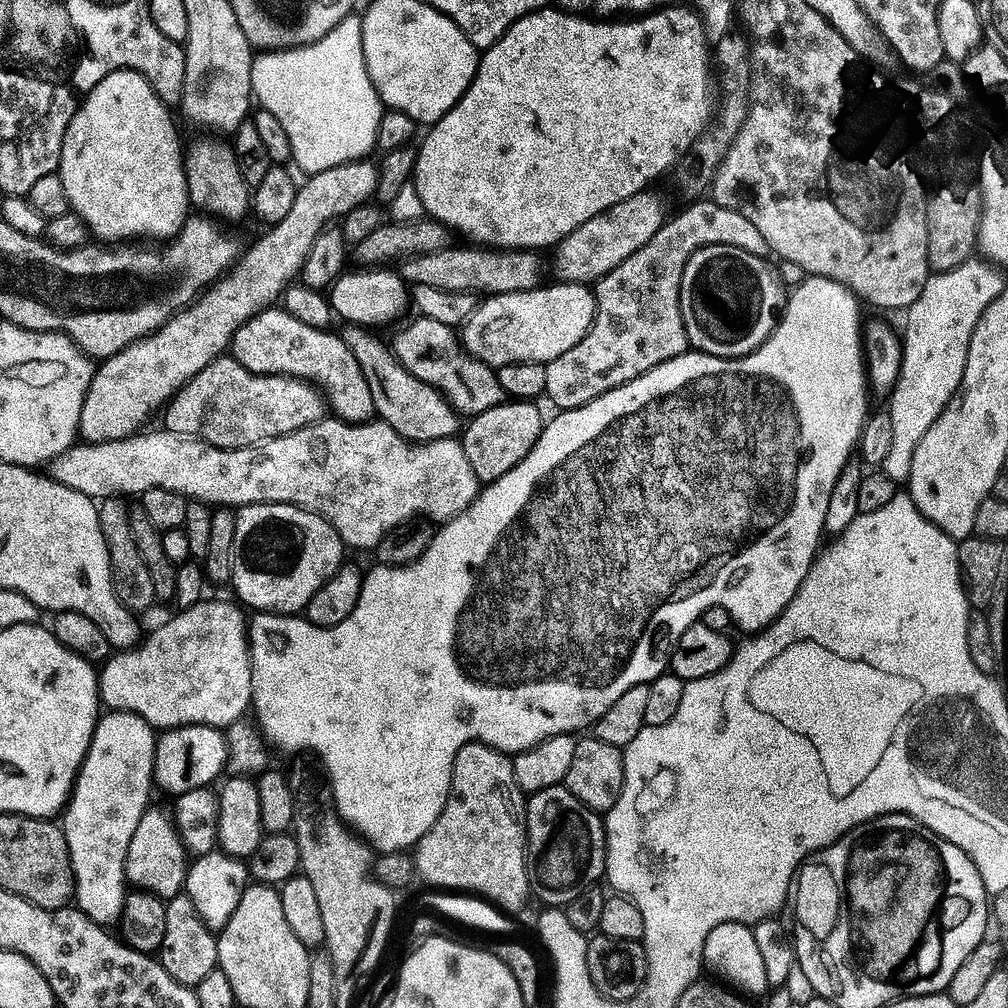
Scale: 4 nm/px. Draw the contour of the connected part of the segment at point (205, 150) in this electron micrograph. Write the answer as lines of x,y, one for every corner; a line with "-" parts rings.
204,140
185,157
189,203
214,218
242,218
251,211
252,190
243,180
233,147
218,140

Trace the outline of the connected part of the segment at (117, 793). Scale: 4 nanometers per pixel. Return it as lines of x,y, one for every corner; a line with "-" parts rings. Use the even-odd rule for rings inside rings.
109,711
101,715
88,756
80,767
80,777
72,788
68,807
62,813
68,862
72,865
75,907
91,918
93,923
101,926
111,926
115,920
117,923
126,911
126,854
130,850
130,842
134,842
134,830
138,830
142,818
149,811
148,799
154,793
157,739
154,729
134,714

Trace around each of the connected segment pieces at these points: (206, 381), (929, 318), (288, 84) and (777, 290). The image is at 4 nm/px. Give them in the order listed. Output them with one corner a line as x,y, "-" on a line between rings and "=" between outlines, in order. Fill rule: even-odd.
219,358
197,374
167,405
163,427
210,447
240,451
312,427
329,415
324,393
292,376
258,376
233,358
=
980,258
966,261
958,270
937,272
933,274
922,292
922,298
914,302
914,306
907,309
908,325
902,328
902,343
904,345
904,362
900,371
900,381
892,391
890,415
894,422
894,447
890,450
890,458
883,466
883,473
893,480
897,486
904,486
912,479
914,466
914,450
918,450
918,442
930,434
930,428
947,410
948,404
959,392
964,375
966,374
967,354
970,350
971,339
974,338
976,327
986,310
1006,290
1004,284
1005,273
999,267
985,262
=
353,14
318,42
307,44
304,48
268,50
257,55
253,62
252,90
255,99
258,102
260,99
259,107
276,115
282,121
286,134
294,137
297,145
304,144
308,164
316,172
371,157
371,152
377,147
379,124
386,109
366,70
362,50
363,25
363,19
=
725,244
706,246
692,255
686,266
686,274
682,274
680,305
688,343
697,353
718,356
722,360
739,360
741,356
750,356
758,351
772,337
788,307
790,288
781,269
768,262
763,256
746,254
746,250
738,250
738,246

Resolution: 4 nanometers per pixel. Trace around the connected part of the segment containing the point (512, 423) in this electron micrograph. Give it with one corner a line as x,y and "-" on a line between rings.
505,402
490,409
487,417
494,418
494,430
482,432
478,436
478,454
482,457
480,459
472,444
476,438
475,430
468,427
463,429
462,440
466,458
473,460
474,474
480,479
481,485
487,486
498,482
506,474
510,474
510,470
514,470
514,466
518,466
524,461
530,454
530,450
534,450
534,446
539,442
546,427
546,419
544,420
538,405
539,403
536,402

